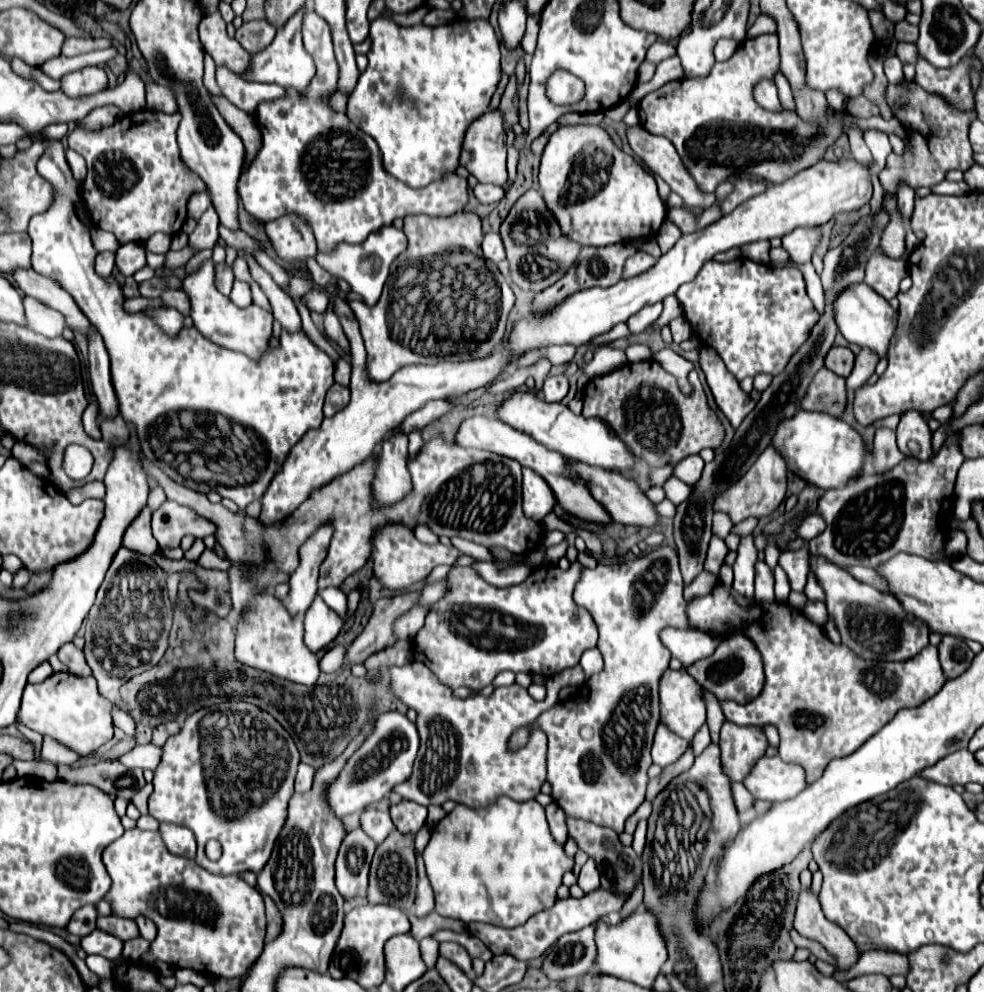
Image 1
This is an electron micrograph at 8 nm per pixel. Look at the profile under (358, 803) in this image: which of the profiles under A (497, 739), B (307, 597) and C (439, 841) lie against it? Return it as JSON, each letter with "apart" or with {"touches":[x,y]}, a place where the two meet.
{"A":{"touches":[414,758]},"B":"apart","C":"apart"}

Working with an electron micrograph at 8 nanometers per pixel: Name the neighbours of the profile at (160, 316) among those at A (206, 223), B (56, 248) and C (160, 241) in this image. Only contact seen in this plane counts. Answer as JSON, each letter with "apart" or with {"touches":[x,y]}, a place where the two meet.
{"A":"apart","B":{"touches":[161,327]},"C":"apart"}

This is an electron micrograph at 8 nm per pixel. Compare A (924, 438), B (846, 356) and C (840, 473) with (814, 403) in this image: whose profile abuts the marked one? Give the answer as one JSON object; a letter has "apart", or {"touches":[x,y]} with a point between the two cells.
{"A":"apart","B":{"touches":[834,372]},"C":{"touches":[820,411]}}

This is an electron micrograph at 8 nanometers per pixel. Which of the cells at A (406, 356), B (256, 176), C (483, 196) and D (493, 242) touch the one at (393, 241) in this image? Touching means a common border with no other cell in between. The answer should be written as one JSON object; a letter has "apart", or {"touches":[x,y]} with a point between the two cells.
{"A":{"touches":[369,304]},"B":{"touches":[353,243]},"C":"apart","D":"apart"}

